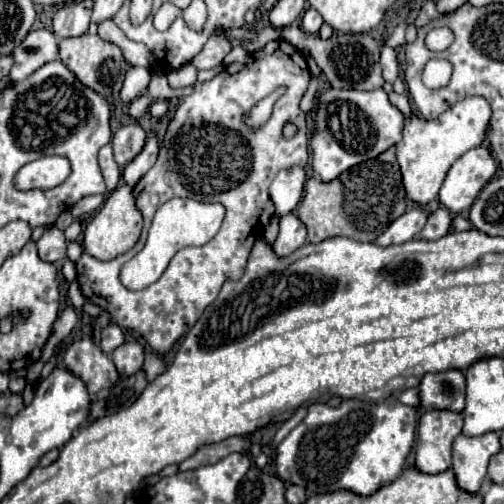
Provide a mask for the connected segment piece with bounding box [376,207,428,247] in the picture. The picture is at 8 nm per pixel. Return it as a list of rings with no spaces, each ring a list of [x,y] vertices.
[[[414,207],[406,211],[402,217],[398,217],[394,223],[390,223],[390,227],[376,239],[376,243],[382,247],[402,245],[420,235],[420,231],[426,225],[426,219],[428,215],[420,207]]]

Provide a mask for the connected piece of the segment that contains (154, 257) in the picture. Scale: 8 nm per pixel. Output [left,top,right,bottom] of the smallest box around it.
[120,197,226,291]

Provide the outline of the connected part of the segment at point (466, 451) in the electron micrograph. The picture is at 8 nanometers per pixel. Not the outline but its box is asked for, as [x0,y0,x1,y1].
[452,431,502,493]

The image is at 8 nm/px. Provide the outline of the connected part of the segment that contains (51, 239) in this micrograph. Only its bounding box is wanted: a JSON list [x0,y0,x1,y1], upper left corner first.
[38,227,66,263]

